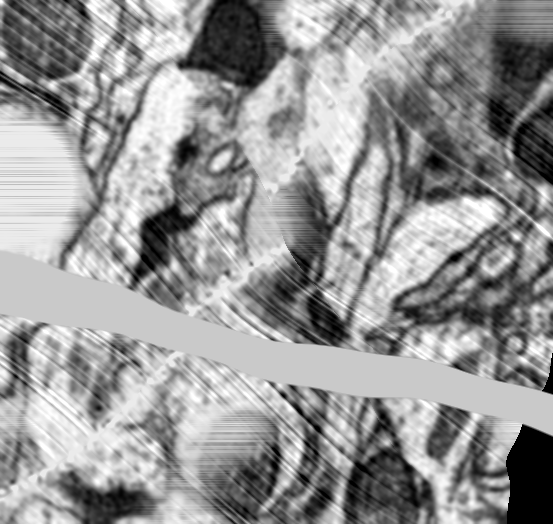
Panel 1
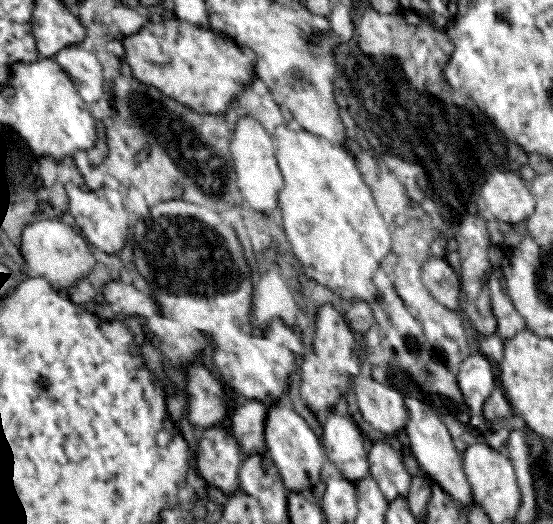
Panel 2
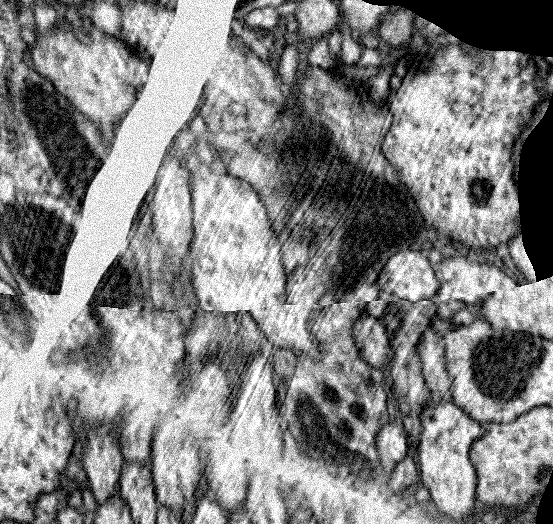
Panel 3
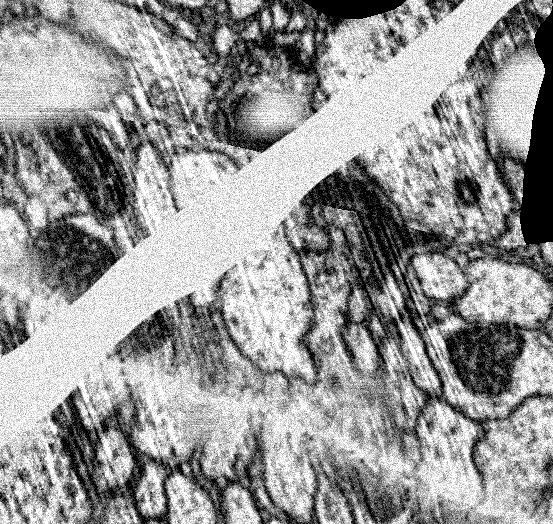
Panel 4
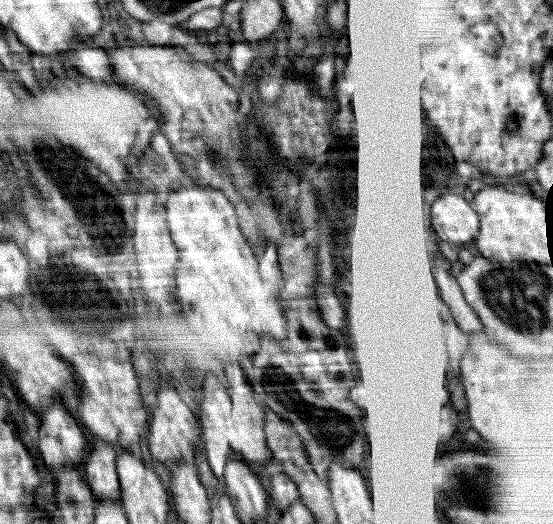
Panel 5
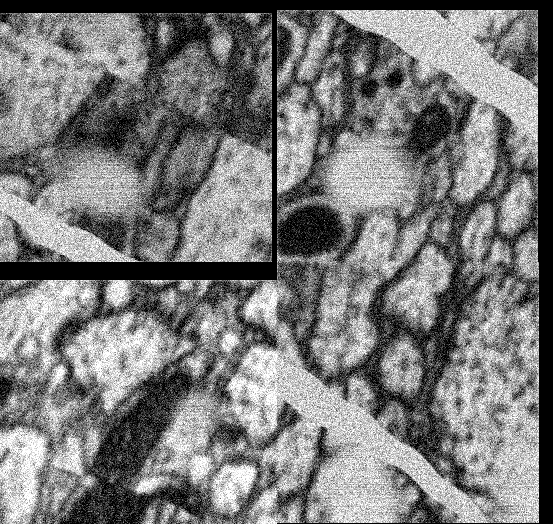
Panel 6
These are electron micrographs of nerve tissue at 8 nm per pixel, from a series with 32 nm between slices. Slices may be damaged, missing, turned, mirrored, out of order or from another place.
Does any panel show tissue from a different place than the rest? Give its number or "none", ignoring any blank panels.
1

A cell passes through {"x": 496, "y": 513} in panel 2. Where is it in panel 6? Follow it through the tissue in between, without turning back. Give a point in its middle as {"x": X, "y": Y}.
{"x": 370, "y": 255}

